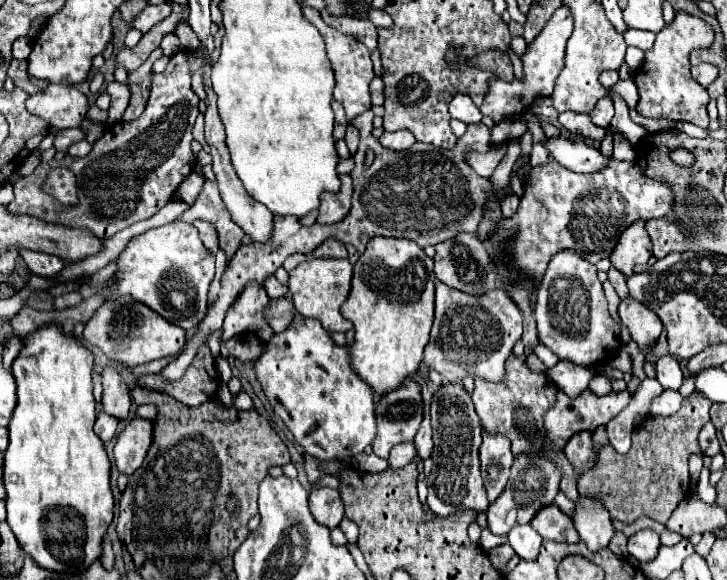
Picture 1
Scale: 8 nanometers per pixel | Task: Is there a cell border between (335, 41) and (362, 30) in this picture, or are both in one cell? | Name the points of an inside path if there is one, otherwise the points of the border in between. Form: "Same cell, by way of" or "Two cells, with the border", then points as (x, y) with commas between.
Two cells, with the border (320, 12), (323, 21), (329, 27), (333, 27), (333, 29), (345, 33), (345, 35), (353, 35), (367, 47), (371, 54)

